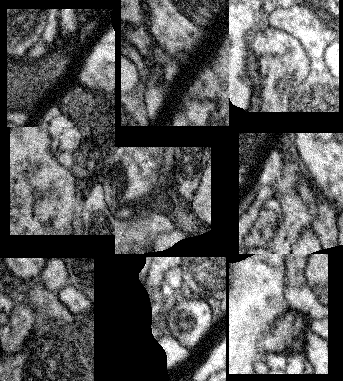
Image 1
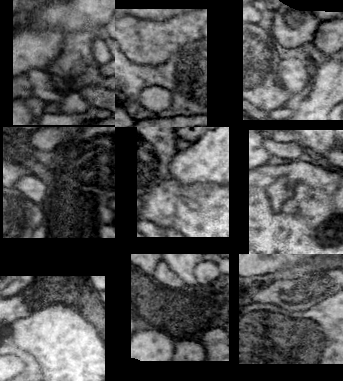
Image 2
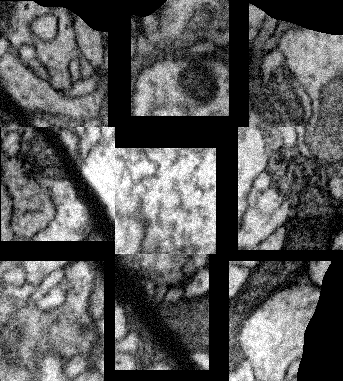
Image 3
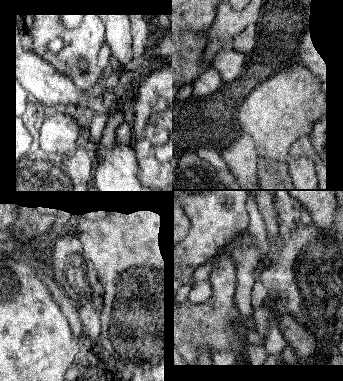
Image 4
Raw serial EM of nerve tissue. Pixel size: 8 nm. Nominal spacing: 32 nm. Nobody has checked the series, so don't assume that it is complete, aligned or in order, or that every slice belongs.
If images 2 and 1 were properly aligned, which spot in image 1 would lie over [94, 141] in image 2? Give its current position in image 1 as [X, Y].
[28, 360]

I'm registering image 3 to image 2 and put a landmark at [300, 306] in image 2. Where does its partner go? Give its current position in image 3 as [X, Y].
[305, 102]

